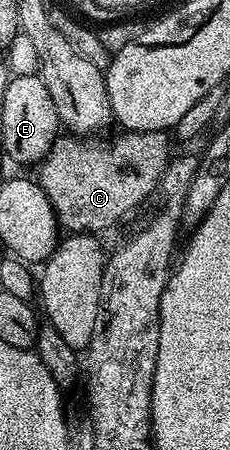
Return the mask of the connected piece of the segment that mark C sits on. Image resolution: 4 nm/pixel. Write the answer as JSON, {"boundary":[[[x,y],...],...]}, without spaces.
{"boundary":[[[122,130],[121,135],[113,135],[110,139],[101,139],[105,137],[78,137],[72,133],[65,133],[58,137],[51,145],[51,149],[45,154],[45,158],[36,164],[37,175],[35,174],[35,182],[43,189],[43,193],[47,193],[47,197],[51,201],[53,211],[57,214],[57,222],[66,232],[69,233],[102,233],[108,227],[113,227],[128,211],[133,211],[149,194],[154,194],[161,181],[161,174],[169,166],[171,152],[169,152],[169,135],[164,131],[127,131]]]}

